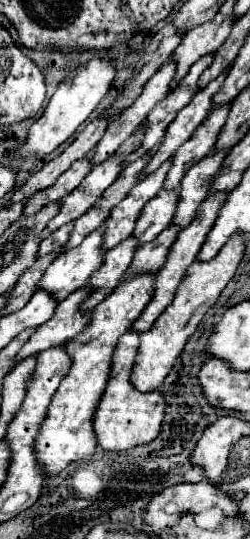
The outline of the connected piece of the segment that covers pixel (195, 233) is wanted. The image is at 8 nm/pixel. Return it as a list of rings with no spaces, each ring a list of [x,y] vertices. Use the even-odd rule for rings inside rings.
[[[213,194],[213,196],[205,198],[203,204],[199,206],[197,214],[195,214],[195,220],[193,220],[187,228],[183,228],[183,230],[177,234],[177,240],[173,242],[165,264],[163,264],[163,266],[159,268],[159,272],[157,272],[157,290],[153,290],[153,302],[149,302],[149,306],[141,312],[141,316],[137,318],[137,322],[133,322],[131,330],[143,334],[145,330],[149,330],[149,328],[153,326],[153,322],[157,320],[157,316],[173,302],[173,294],[175,294],[179,282],[183,280],[187,268],[195,262],[195,258],[197,258],[197,254],[199,254],[199,250],[201,250],[201,246],[203,246],[203,242],[205,242],[205,236],[207,236],[207,232],[213,228],[213,222],[215,222],[217,212],[219,212],[219,208],[223,206],[225,198],[227,198],[227,194]]]

